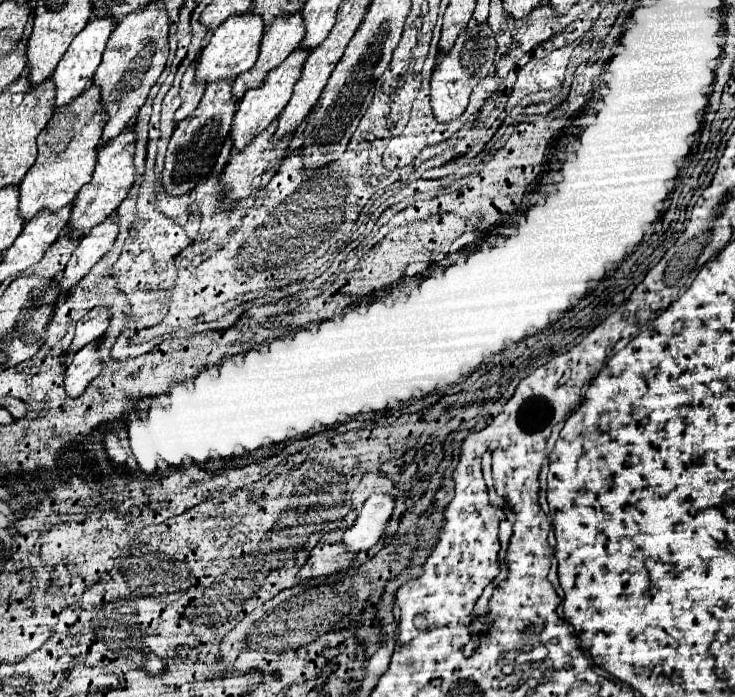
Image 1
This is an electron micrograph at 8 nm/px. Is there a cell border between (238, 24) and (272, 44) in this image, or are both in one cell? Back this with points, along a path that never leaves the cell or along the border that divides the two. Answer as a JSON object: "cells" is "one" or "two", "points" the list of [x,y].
{"cells":"two","points":[[234,78],[245,71],[250,71],[251,67],[255,66],[266,28]]}

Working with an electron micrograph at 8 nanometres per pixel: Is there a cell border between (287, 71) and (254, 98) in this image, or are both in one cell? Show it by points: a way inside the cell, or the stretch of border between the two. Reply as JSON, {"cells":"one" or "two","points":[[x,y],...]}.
{"cells":"one","points":[[280,90]]}

